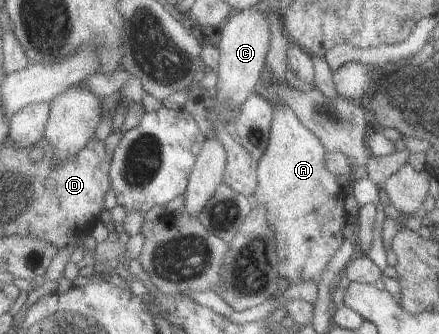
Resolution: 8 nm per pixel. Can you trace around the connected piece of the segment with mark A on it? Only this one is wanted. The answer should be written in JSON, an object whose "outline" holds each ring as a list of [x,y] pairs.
{"outline":[[[281,103],[276,105],[275,121],[271,126],[271,141],[267,153],[259,161],[259,188],[253,200],[255,205],[268,208],[269,225],[276,235],[277,250],[280,250],[279,269],[282,281],[288,280],[297,287],[302,281],[319,284],[322,272],[326,270],[330,258],[344,242],[344,198],[342,188],[336,182],[336,175],[326,165],[327,149],[321,140],[300,122],[294,109]]]}

